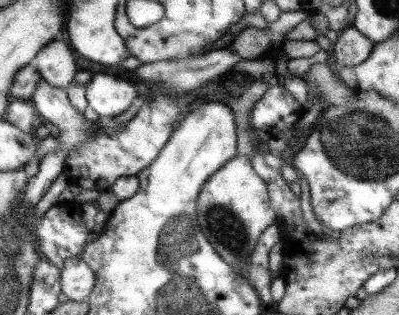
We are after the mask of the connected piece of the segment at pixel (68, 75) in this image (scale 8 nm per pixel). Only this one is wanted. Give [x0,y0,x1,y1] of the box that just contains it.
[33,38,75,90]

